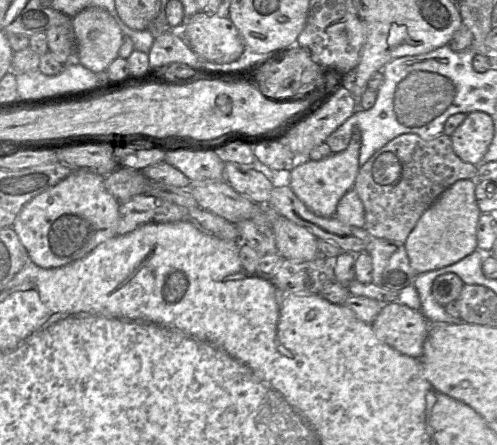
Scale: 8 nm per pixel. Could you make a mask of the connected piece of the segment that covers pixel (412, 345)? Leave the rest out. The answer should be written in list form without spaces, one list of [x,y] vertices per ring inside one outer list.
[[[398,301],[386,303],[371,325],[382,342],[406,356],[422,357],[430,321],[420,310]]]

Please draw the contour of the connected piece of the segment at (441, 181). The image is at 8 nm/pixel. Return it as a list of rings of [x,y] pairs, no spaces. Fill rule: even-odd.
[[[402,134],[377,150],[360,167],[354,189],[365,210],[364,228],[372,236],[405,243],[419,218],[453,183],[477,179],[477,167],[460,159],[445,134],[424,140],[417,134]]]

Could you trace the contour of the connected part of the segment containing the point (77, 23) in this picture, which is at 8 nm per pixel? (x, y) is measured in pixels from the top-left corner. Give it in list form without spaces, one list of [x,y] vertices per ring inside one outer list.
[[[88,7],[72,18],[73,59],[99,73],[118,56],[124,33],[103,8]]]

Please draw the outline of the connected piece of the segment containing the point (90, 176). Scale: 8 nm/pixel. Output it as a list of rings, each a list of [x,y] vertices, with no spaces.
[[[78,169],[30,200],[16,216],[12,229],[33,263],[58,268],[78,260],[117,235],[120,202],[106,189],[104,176]]]

